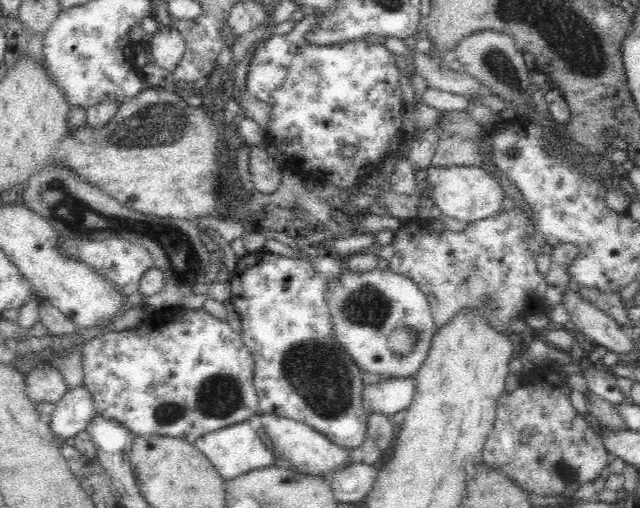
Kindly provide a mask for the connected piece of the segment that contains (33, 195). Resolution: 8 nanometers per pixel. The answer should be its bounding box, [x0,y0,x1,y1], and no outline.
[21,162,211,311]

